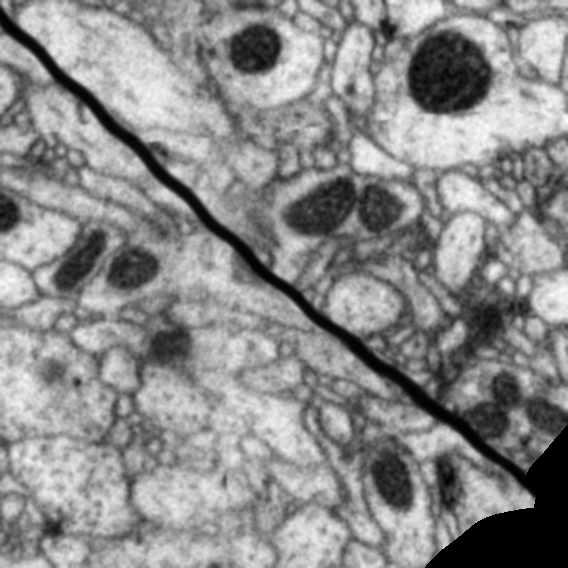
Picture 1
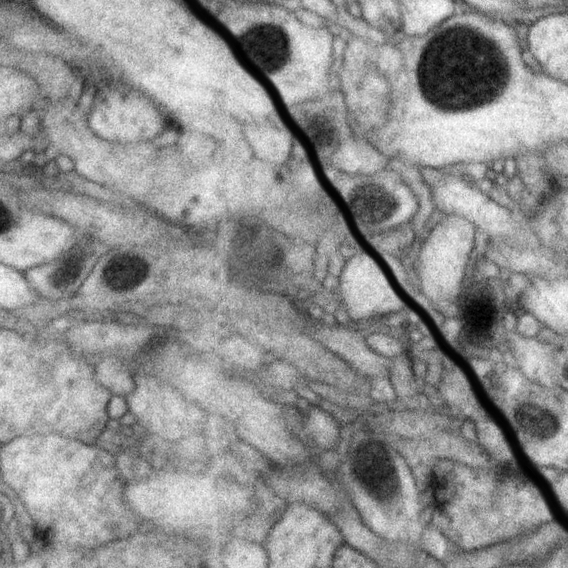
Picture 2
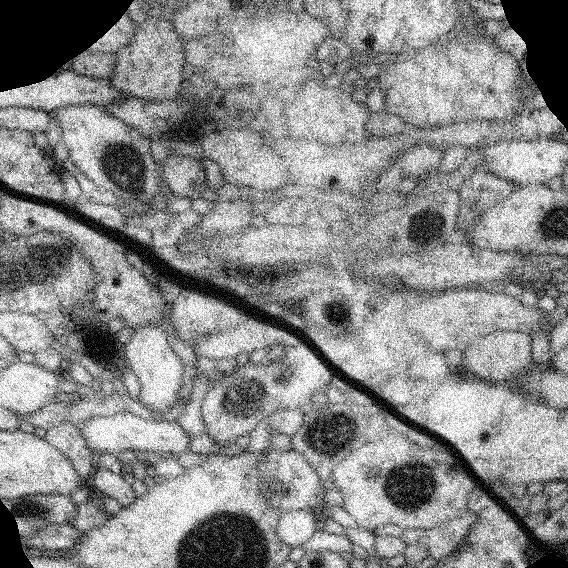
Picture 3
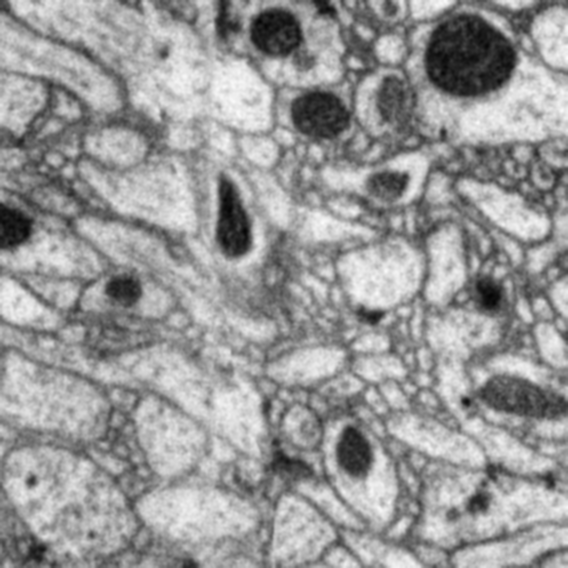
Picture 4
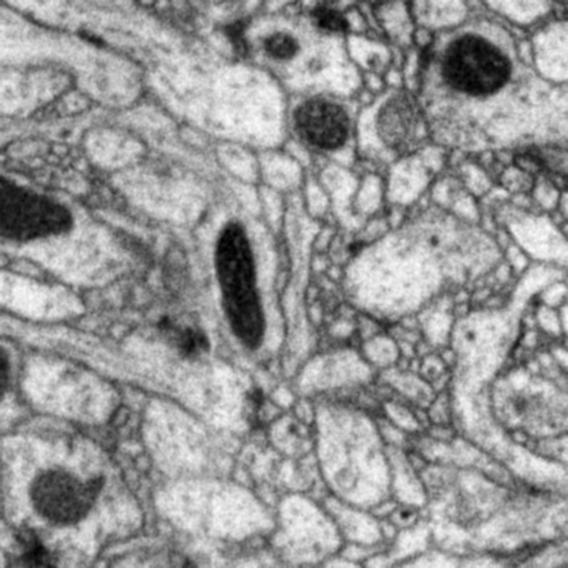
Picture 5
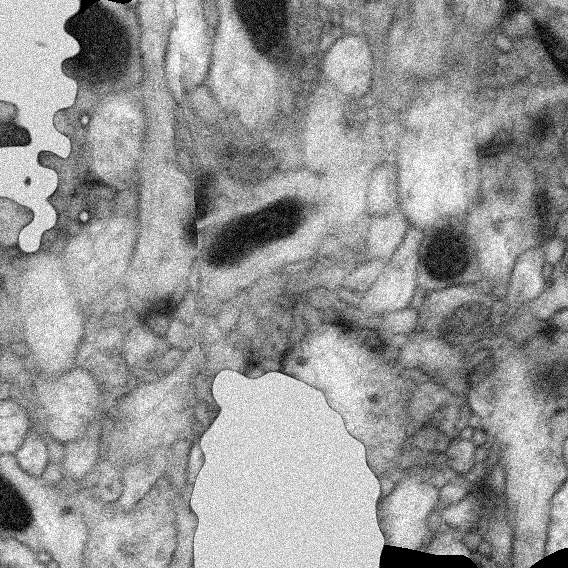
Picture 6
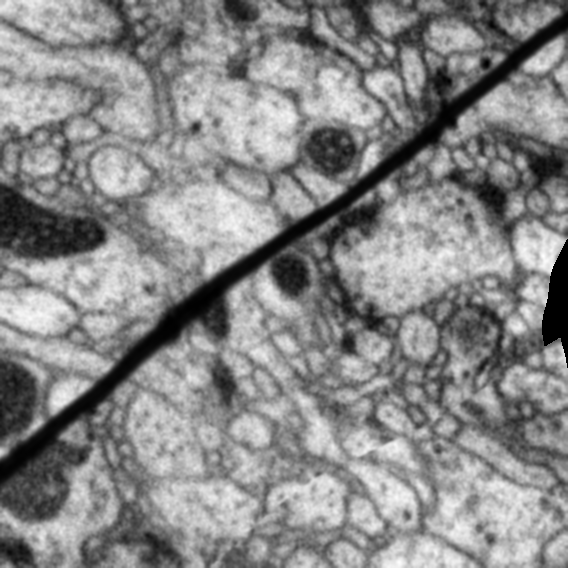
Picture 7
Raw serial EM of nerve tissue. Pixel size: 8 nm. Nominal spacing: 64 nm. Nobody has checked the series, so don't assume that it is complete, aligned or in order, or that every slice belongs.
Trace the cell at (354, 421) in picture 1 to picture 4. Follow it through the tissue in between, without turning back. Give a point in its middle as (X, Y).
(301, 426)

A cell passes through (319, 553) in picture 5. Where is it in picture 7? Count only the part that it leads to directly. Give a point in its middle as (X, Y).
(318, 501)

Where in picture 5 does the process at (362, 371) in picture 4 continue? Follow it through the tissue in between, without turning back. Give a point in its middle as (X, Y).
(416, 388)

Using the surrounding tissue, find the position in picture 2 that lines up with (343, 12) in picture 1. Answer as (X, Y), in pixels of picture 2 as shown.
(351, 9)

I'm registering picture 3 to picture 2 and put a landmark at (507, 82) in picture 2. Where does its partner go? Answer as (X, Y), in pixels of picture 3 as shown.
(178, 563)

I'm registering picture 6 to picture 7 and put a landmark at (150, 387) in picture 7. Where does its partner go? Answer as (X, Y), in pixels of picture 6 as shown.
(139, 234)

